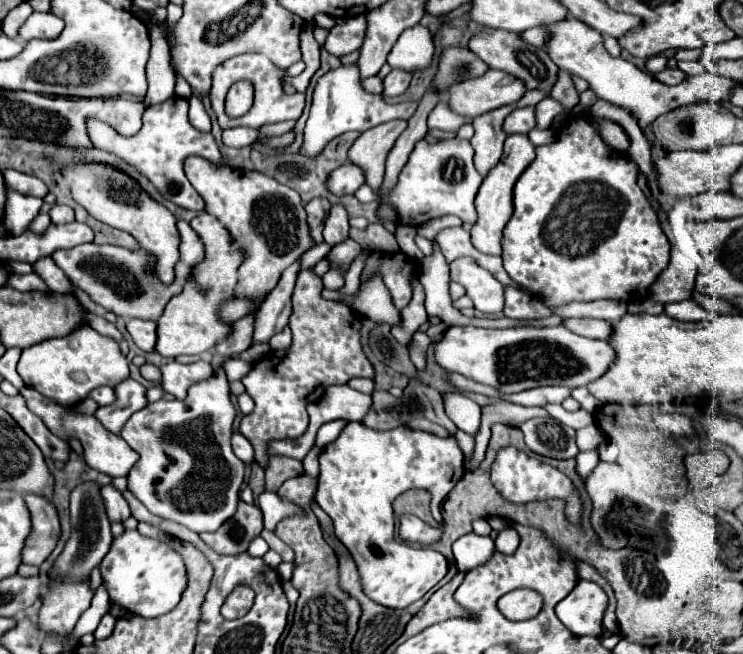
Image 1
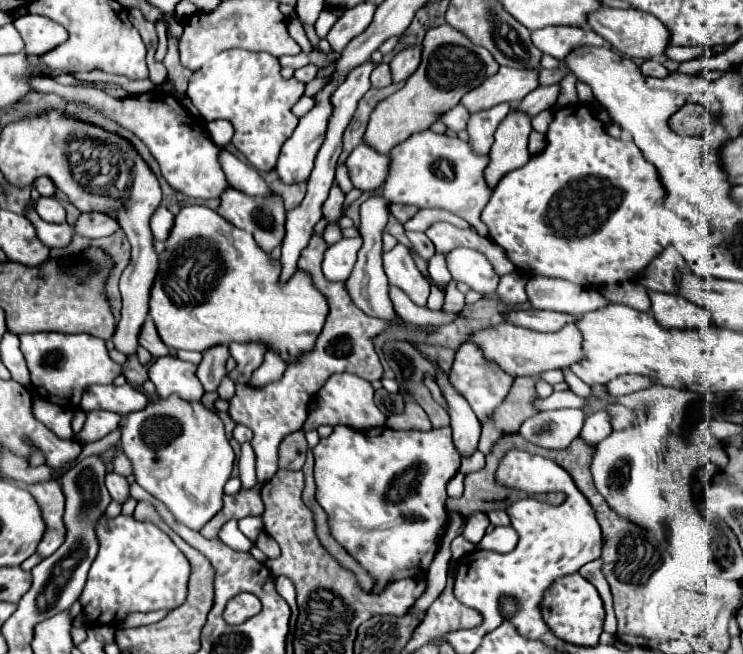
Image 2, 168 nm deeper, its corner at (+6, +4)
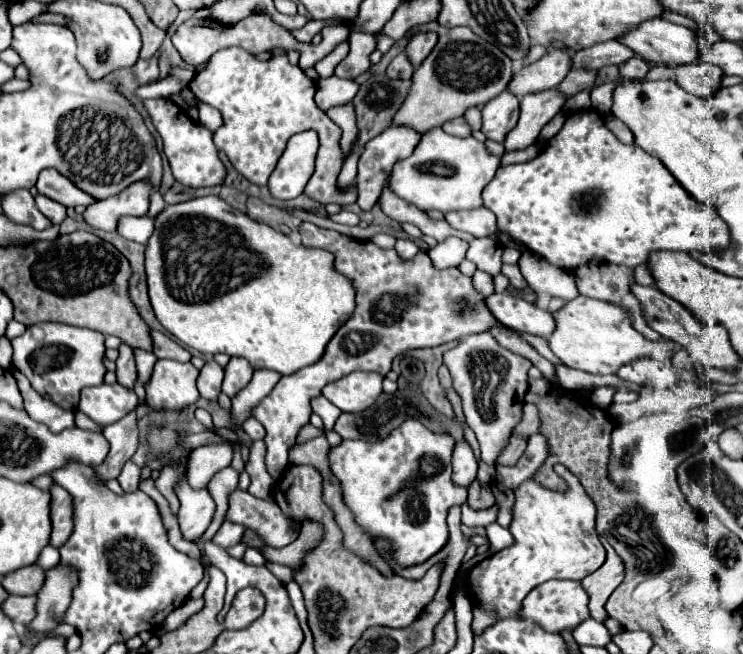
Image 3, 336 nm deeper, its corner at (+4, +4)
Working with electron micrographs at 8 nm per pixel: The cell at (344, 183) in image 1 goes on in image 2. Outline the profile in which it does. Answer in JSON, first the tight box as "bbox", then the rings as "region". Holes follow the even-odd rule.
{"bbox":[346,143,390,193],"region":[[[360,143],[346,161],[350,179],[356,189],[374,193],[378,191],[390,173],[390,155],[374,151],[368,143]]]}

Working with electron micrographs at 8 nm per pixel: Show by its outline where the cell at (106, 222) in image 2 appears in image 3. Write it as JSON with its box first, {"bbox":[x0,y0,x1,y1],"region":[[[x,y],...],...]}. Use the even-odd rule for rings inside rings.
{"bbox":[84,181,150,231],"region":[[[144,181],[134,183],[132,187],[124,189],[120,195],[108,197],[104,201],[96,201],[90,207],[86,207],[84,221],[92,229],[116,231],[120,217],[124,215],[142,217],[148,213],[148,197],[150,197],[148,183]]]}

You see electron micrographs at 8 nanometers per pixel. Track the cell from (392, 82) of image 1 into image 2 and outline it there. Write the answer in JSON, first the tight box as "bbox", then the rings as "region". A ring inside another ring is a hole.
{"bbox":[390,45,422,83],"region":[[[414,45],[414,47],[406,47],[404,51],[396,53],[390,67],[392,67],[392,77],[394,83],[398,81],[406,81],[420,65],[420,53],[422,53],[422,45]]]}

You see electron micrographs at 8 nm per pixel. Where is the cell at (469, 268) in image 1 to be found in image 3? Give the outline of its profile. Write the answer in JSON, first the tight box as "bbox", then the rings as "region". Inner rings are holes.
{"bbox":[466,237,504,277],"region":[[[482,237],[482,239],[474,239],[470,243],[466,259],[476,263],[478,271],[484,271],[484,273],[496,277],[502,267],[502,259],[500,259],[502,251],[504,251],[504,245],[500,241],[496,241],[494,237]]]}

